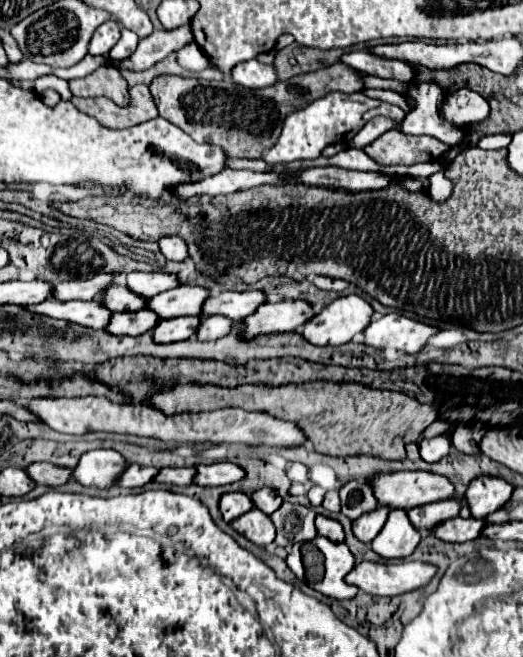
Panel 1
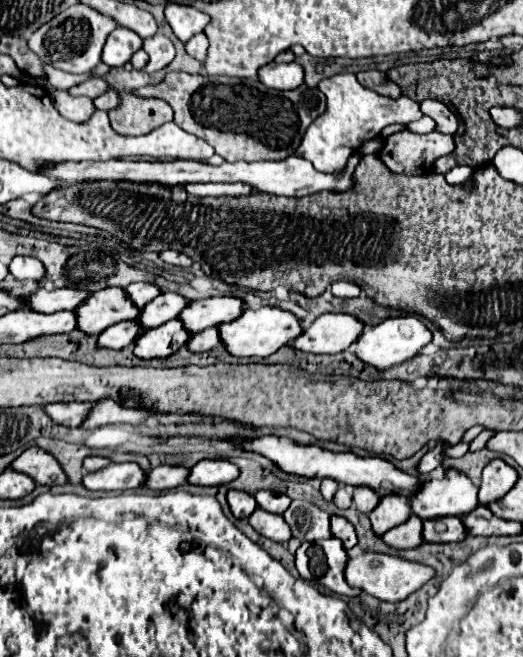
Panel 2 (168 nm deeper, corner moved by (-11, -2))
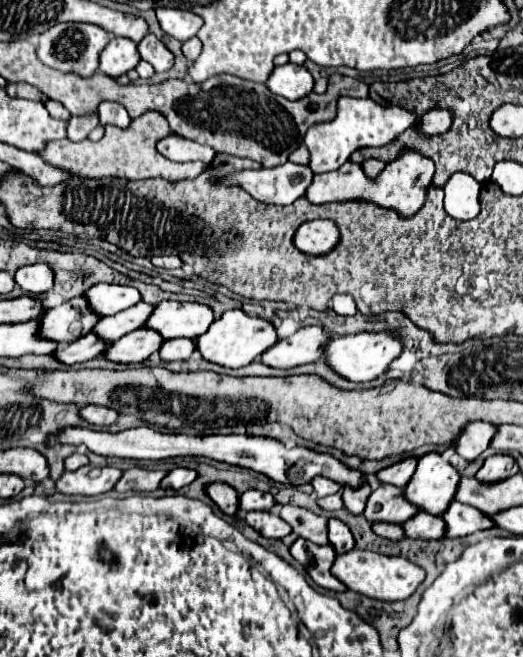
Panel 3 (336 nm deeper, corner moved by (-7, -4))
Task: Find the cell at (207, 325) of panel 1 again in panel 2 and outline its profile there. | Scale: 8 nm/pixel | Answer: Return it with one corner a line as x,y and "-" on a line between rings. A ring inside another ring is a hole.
210,327
210,329
204,329
204,331
196,333
196,335
192,335
192,341
188,341
186,347
198,353
198,351
214,349
214,347
218,347
218,345
222,345
220,331
218,331
218,327

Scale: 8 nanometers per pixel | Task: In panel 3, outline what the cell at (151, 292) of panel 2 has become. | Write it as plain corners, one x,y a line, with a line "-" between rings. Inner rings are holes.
96,283
84,293
88,301
88,309
96,313
98,317
116,315
132,305
136,305
142,297
138,289
126,287
126,285
108,285
108,283

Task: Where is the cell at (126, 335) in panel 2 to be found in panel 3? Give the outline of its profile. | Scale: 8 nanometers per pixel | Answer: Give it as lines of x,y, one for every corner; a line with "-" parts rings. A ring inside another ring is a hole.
92,333
68,343
66,347
58,347
52,355
64,363
64,365
74,365
74,363
82,363
88,359
94,359
98,355
102,355
106,343
102,339
96,339

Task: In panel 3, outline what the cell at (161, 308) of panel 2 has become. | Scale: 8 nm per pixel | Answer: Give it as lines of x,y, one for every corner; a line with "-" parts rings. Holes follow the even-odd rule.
140,301
136,303
134,307
126,309
126,311
120,311
116,315
110,315
110,317
104,317
100,319
92,333
98,337
98,339
104,339
108,345
118,341
120,337
124,337
126,333
134,331
134,329
140,329
144,325
144,319
148,319
152,311
152,305

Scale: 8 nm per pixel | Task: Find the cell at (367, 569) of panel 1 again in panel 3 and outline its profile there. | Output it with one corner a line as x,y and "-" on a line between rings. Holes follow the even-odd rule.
352,549
344,555
338,555
332,565
332,575
338,577
348,589
380,601
402,601
410,597
424,581
424,571
414,563
410,563
408,559
386,557
374,551
360,551
360,549

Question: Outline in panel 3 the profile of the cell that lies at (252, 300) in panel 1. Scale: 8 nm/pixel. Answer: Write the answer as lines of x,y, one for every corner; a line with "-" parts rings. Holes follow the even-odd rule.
160,301
146,319
144,327
160,333
162,339
196,339
208,331
212,321
214,313
208,305

